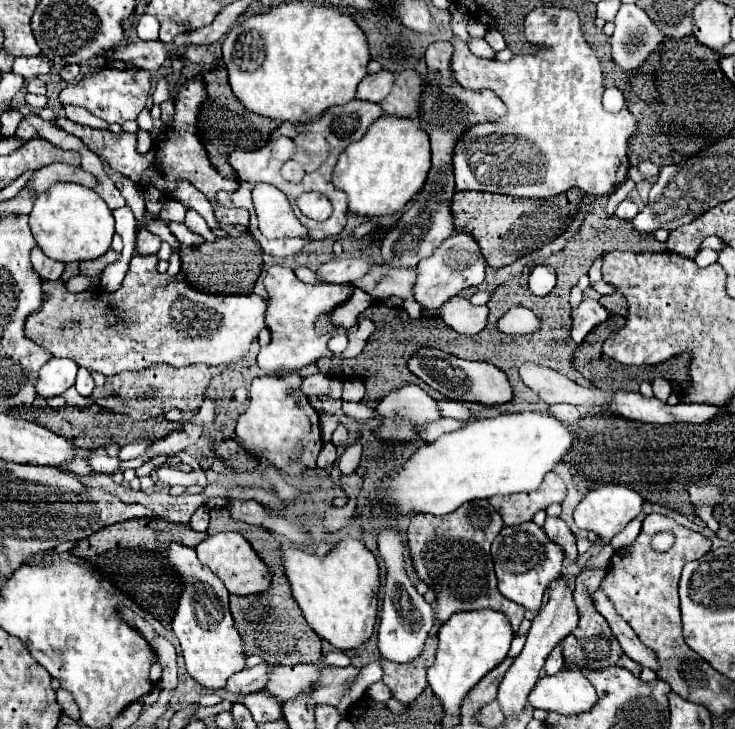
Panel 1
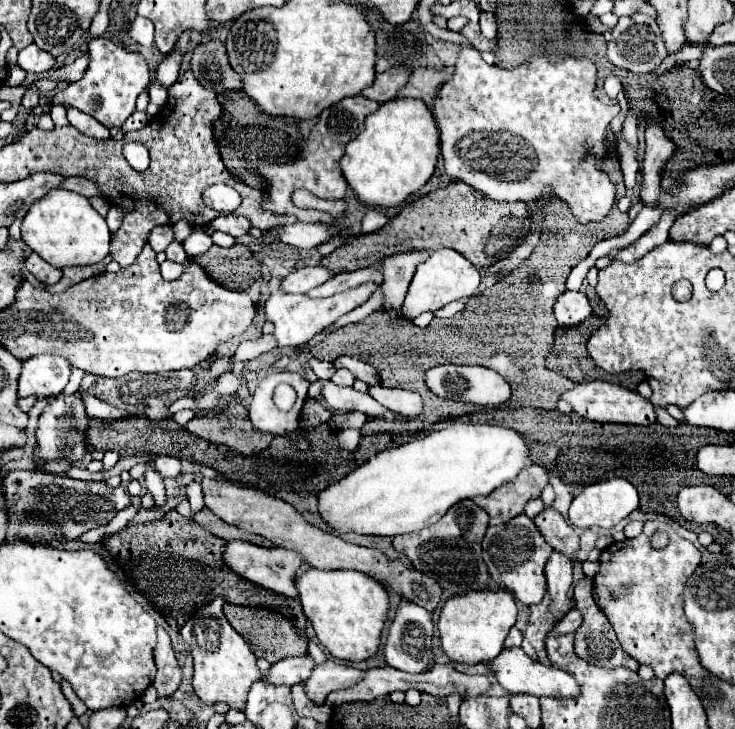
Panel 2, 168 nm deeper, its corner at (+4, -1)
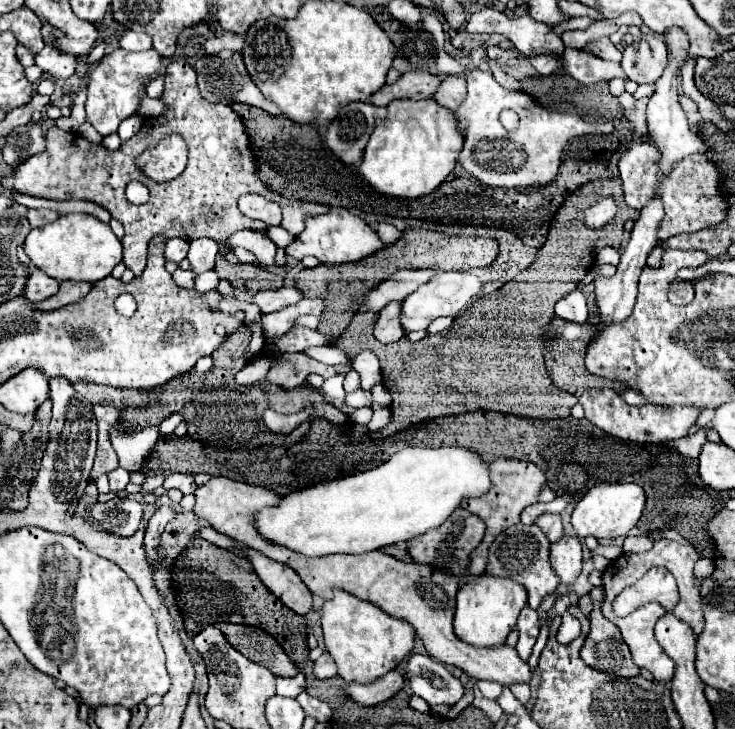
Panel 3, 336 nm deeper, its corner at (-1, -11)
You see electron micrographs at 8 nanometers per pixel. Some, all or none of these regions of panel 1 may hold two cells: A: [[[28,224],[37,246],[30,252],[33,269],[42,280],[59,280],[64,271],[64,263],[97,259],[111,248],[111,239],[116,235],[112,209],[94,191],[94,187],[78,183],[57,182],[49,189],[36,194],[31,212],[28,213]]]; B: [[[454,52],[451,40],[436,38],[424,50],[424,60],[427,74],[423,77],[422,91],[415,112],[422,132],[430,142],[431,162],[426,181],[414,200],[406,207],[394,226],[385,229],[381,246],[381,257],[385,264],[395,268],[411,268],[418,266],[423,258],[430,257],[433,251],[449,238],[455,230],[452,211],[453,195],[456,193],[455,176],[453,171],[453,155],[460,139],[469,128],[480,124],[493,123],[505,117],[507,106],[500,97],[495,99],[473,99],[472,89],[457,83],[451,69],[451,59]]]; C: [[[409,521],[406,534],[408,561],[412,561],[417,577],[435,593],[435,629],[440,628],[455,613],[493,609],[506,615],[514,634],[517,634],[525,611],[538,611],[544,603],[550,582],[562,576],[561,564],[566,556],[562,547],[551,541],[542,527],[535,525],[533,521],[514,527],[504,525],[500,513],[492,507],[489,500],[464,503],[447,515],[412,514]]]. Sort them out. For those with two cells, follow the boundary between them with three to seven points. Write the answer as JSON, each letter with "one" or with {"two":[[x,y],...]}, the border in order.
{"A":{"two":[[37,246],[48,256],[59,260],[63,264]]},"B":"one","C":{"two":[[505,525],[492,541],[489,550],[497,587],[502,596],[517,602],[525,610]]}}

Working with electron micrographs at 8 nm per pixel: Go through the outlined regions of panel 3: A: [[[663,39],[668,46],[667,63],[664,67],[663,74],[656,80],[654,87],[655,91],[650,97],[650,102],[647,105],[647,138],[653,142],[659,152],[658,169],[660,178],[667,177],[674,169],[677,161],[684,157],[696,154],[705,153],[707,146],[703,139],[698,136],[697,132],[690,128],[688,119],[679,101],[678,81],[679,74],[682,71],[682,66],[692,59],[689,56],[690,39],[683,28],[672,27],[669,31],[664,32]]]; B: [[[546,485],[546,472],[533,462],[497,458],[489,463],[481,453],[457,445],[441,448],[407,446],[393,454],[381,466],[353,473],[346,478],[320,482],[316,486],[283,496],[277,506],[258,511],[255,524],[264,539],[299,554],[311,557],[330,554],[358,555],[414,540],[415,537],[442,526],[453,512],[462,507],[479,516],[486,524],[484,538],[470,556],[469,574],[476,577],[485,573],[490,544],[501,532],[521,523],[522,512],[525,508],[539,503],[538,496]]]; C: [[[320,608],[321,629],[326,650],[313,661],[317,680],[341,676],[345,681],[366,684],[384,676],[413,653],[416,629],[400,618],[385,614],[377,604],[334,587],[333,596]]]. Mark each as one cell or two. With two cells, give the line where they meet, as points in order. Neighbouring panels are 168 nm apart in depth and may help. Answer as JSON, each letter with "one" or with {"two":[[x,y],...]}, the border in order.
{"A":"one","B":{"two":[[489,463],[490,486],[488,491],[477,497],[466,498],[460,504],[461,506]]},"C":{"two":[[325,651],[332,657],[336,665],[337,675]]}}

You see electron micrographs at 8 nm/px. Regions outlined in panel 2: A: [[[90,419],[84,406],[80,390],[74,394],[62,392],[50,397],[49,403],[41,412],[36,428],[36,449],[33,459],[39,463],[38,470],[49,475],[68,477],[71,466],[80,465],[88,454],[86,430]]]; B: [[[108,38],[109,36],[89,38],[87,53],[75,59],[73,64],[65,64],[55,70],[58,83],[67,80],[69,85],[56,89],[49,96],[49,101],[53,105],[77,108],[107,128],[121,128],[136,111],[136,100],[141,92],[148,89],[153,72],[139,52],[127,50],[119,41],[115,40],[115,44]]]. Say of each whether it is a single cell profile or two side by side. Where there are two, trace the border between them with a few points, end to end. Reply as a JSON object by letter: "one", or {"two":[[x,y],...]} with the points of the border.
{"A":"one","B":{"two":[[87,52],[88,61],[83,75],[76,81],[69,83]]}}

